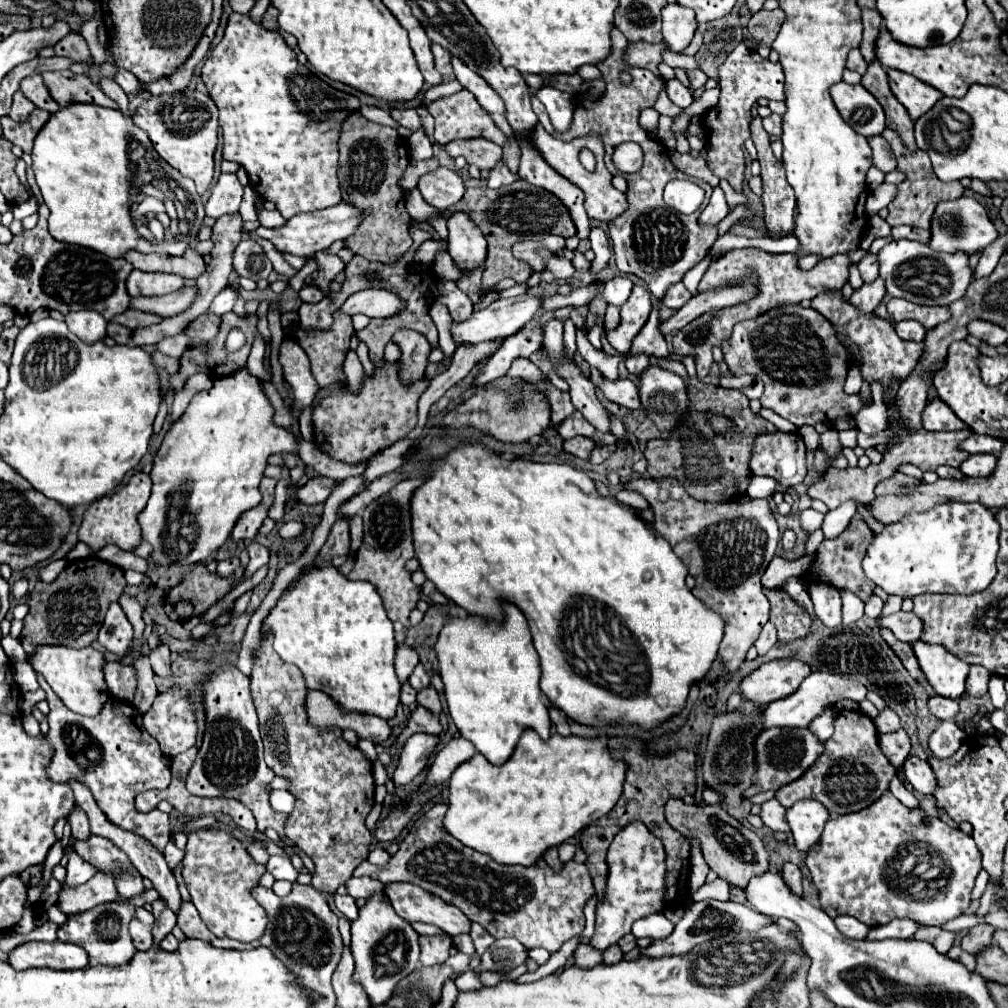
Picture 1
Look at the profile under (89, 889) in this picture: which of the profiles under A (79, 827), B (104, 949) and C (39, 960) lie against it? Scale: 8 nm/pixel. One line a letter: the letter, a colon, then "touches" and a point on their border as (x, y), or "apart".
A: apart
B: touches (91, 909)
C: apart

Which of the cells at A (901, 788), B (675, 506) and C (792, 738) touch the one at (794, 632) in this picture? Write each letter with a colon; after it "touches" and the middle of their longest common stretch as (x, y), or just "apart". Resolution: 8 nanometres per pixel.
A: apart
B: touches (768, 603)
C: apart

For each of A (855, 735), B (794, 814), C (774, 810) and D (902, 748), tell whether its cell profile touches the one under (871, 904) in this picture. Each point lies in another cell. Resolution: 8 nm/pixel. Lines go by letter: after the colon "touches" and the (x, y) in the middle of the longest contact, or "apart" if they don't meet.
A: touches (862, 808)
B: touches (820, 836)
C: apart
D: apart

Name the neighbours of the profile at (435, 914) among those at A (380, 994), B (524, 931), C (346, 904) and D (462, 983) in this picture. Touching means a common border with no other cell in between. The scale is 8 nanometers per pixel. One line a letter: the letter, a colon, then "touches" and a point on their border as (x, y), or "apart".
A: touches (394, 908)
B: touches (434, 895)
C: apart
D: apart

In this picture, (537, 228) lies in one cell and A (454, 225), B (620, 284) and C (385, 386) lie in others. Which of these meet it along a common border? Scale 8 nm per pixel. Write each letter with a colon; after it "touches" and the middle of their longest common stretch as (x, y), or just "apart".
A: touches (476, 227)
B: apart
C: apart

